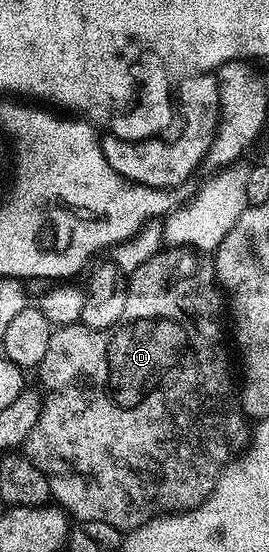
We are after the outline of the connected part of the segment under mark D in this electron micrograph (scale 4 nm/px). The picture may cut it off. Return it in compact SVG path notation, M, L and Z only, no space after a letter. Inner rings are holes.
M169 246L151 256L145 263L135 268L127 278L127 305L123 307L123 316L111 328L96 330L80 324L54 329L51 344L47 344L47 356L43 356L41 365L35 374L41 377L40 389L44 391L39 418L27 436L23 447L26 458L43 472L49 481L52 501L60 506L70 519L77 522L102 522L111 524L111 528L128 532L147 524L160 513L169 512L173 506L190 506L205 494L216 478L217 466L224 462L231 440L238 435L239 416L235 374L229 371L229 350L225 347L227 326L221 323L223 310L223 291L217 285L217 273L212 257L208 253L198 252L187 246Z

